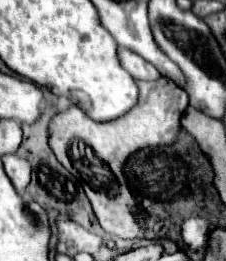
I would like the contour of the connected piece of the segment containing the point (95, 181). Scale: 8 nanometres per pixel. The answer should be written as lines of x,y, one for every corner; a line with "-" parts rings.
165,76
157,82
137,82
137,86
137,106
117,120
95,122
81,108
71,106
69,110
59,112
49,126
51,150
55,152
57,160
61,160
61,164
81,182
101,228
107,234
113,234
123,240
141,238
145,220
145,214
129,188
125,164
131,156
145,148
171,146
173,142
177,142
181,132
179,118
189,106
187,92

